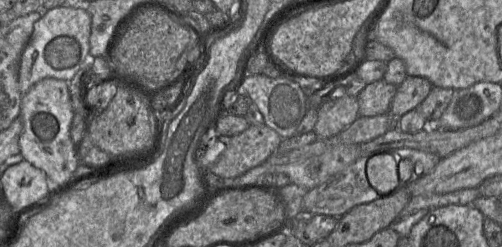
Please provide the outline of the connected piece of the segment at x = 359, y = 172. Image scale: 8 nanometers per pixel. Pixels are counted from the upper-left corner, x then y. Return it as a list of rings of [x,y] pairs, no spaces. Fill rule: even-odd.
[[[375,154],[362,155],[354,163],[335,174],[323,184],[308,190],[302,202],[303,213],[339,218],[357,205],[370,203],[379,199],[381,196],[370,185],[366,174],[367,160],[372,155]]]

